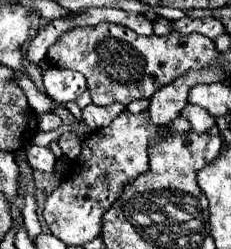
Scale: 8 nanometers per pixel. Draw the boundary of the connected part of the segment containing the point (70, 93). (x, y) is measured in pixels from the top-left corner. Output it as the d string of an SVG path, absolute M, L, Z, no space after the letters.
M50 67L44 71L44 87L48 97L64 105L76 101L86 91L86 79L76 71Z

